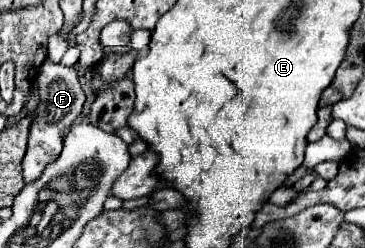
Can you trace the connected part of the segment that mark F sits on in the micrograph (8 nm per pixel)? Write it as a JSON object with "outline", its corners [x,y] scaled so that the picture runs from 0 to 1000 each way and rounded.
{"outline":[[[123,246],[107,286],[101,286],[101,335],[107,335],[107,448],[85,488],[79,520],[79,577],[74,577],[74,617],[63,633],[63,714],[68,730],[101,722],[112,690],[123,681],[123,657],[145,649],[173,593],[173,544],[178,528],[205,496],[205,480],[227,448],[233,415],[233,375],[216,335],[216,302],[205,270],[178,270],[167,254],[134,254]]]}

